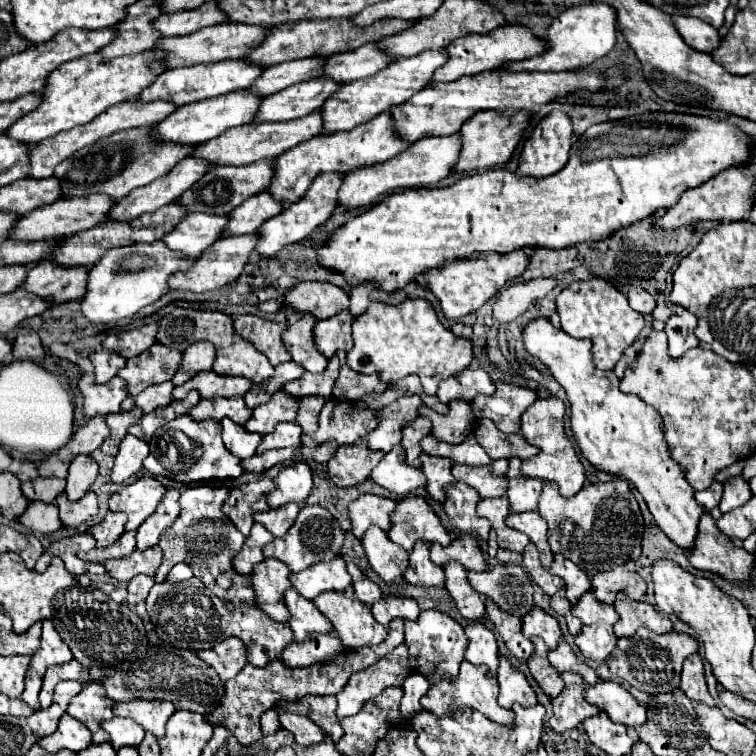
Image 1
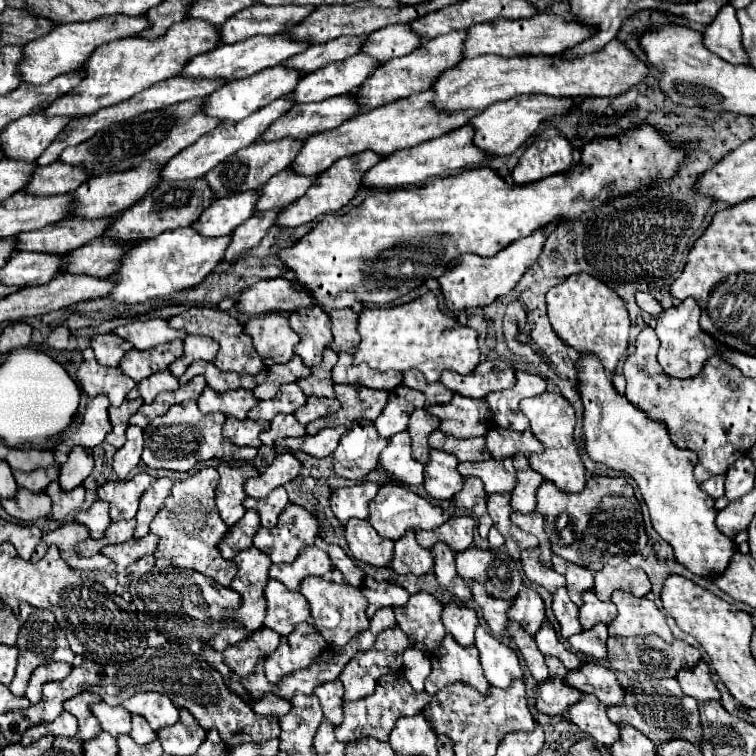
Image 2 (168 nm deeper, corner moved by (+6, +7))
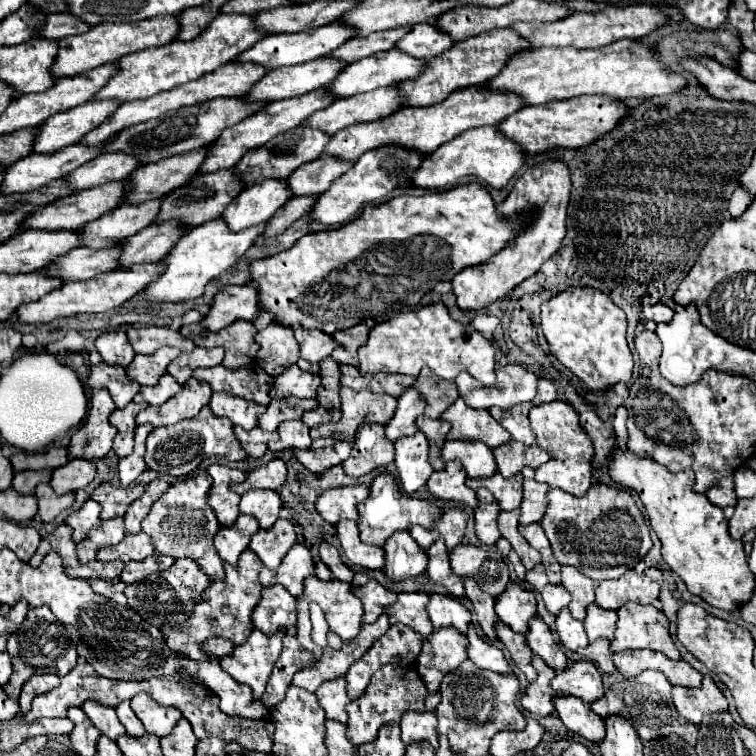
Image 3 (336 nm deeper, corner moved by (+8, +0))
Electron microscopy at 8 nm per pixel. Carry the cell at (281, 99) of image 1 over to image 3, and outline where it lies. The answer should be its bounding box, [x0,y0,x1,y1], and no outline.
[325,51,423,99]

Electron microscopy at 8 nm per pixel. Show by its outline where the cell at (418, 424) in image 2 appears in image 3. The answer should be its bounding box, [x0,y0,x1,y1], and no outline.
[417,415,449,471]

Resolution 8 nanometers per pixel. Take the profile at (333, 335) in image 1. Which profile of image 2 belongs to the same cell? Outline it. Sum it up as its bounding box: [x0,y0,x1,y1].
[329,308,359,354]

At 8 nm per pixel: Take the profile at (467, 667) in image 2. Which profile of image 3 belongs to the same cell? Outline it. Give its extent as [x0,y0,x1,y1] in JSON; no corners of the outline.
[417,629,467,693]

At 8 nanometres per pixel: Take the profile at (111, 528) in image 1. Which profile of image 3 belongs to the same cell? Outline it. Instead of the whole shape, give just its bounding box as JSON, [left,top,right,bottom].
[67,499,101,543]

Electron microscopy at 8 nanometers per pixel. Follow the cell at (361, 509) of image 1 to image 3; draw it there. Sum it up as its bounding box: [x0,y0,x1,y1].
[317,485,369,525]

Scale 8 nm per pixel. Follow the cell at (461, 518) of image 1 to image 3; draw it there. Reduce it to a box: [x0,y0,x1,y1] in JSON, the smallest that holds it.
[475,489,501,545]

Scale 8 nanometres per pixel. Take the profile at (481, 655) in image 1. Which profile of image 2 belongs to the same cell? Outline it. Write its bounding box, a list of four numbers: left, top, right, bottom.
[443,602,479,646]

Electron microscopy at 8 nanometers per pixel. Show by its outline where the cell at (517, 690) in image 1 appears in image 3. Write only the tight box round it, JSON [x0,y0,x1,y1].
[467,625,511,675]

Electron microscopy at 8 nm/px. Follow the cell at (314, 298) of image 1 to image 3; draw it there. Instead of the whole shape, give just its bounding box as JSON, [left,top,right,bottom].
[203,285,263,331]

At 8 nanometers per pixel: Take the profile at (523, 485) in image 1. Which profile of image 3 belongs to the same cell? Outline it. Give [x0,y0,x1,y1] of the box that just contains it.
[519,467,547,525]

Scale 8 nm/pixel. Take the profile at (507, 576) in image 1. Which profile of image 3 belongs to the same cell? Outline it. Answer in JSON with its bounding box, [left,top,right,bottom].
[449,545,511,597]

